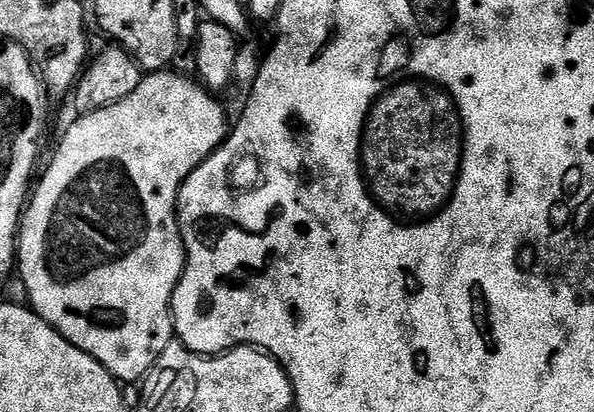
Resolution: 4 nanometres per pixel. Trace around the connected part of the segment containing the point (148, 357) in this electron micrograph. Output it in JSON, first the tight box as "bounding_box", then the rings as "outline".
{"bounding_box":[17,69,229,385],"outline":[[[164,69],[161,71],[152,71],[144,74],[141,85],[137,85],[137,89],[133,89],[133,93],[129,93],[129,97],[125,97],[125,101],[117,101],[117,105],[109,105],[105,109],[100,111],[94,111],[88,115],[79,115],[76,118],[76,123],[68,129],[63,135],[63,140],[59,143],[59,148],[55,151],[55,156],[51,159],[51,164],[42,171],[38,176],[37,182],[33,187],[33,194],[30,196],[29,202],[23,212],[23,217],[19,225],[19,250],[17,252],[17,275],[23,278],[23,287],[27,290],[26,302],[29,304],[32,311],[38,313],[45,322],[50,325],[54,331],[61,333],[61,337],[65,337],[65,341],[69,341],[73,345],[77,345],[77,349],[81,349],[85,353],[89,353],[89,357],[93,357],[98,361],[101,366],[107,370],[108,373],[113,376],[114,379],[118,379],[120,384],[123,385],[135,385],[140,382],[144,377],[151,372],[151,367],[159,359],[159,354],[176,338],[175,334],[175,320],[171,318],[171,298],[173,293],[177,289],[177,285],[181,281],[183,276],[183,267],[187,263],[187,251],[183,248],[183,238],[179,232],[179,216],[177,214],[177,208],[179,206],[179,186],[183,184],[188,177],[193,173],[193,169],[197,169],[201,164],[210,157],[216,149],[223,144],[223,140],[227,138],[229,134],[229,122],[227,123],[227,115],[223,112],[221,104],[215,100],[216,96],[212,94],[207,87],[200,85],[194,78],[176,74],[171,69]]]}

